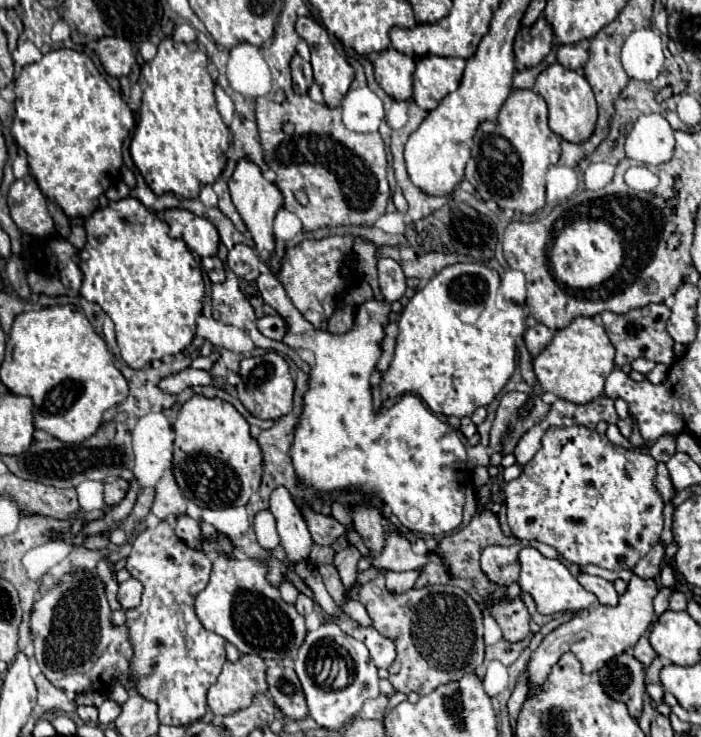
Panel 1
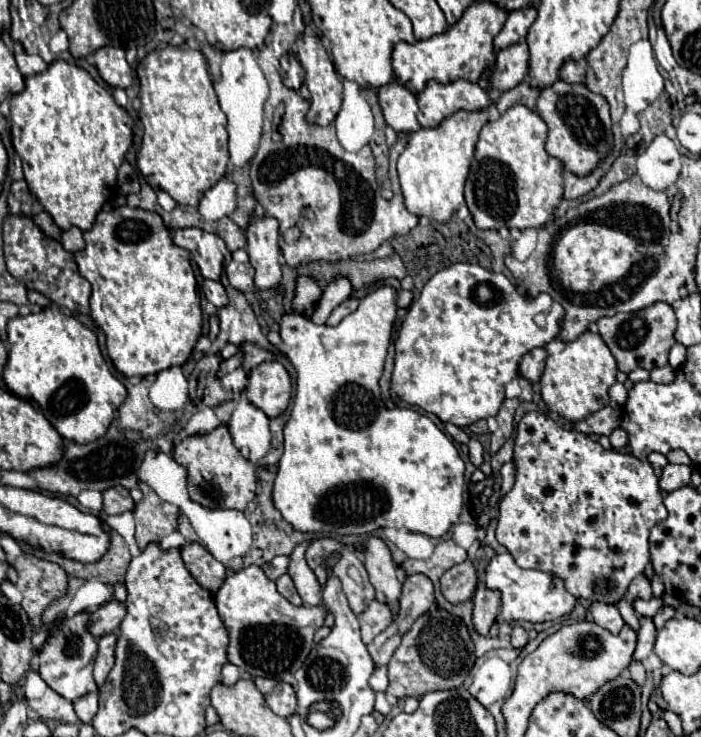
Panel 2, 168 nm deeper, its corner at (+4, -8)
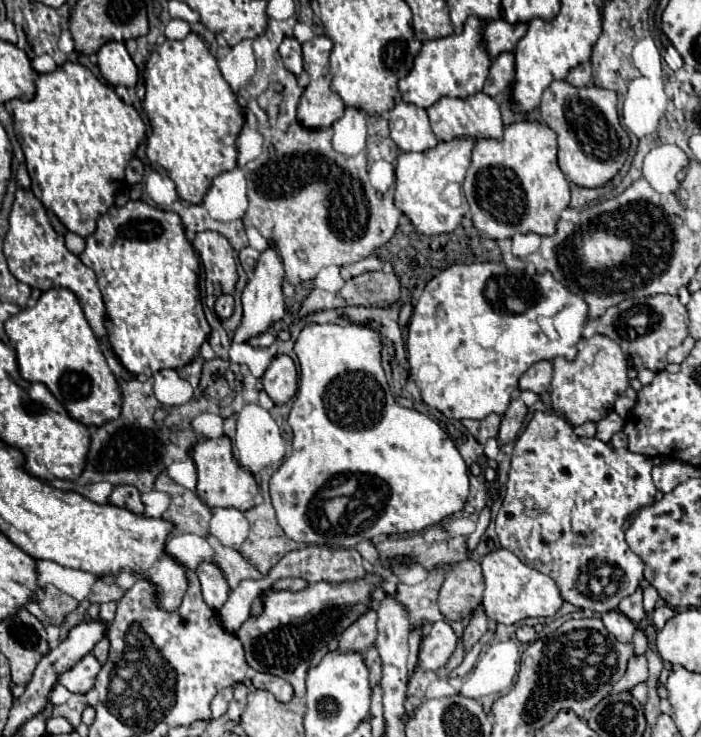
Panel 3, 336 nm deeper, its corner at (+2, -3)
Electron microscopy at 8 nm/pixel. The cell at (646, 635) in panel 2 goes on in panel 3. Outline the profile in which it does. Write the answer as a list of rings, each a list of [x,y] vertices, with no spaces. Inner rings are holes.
[[[632,657],[628,663],[628,669],[624,673],[624,677],[612,687],[612,693],[624,693],[624,691],[632,691],[634,685],[642,683],[648,679],[648,669],[646,669],[646,657]]]

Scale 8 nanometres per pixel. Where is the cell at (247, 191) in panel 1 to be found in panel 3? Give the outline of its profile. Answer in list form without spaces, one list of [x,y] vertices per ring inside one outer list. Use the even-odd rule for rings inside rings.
[[[270,245],[258,259],[258,265],[254,269],[252,279],[248,281],[244,293],[242,293],[242,307],[244,307],[244,317],[234,333],[234,343],[246,343],[252,337],[258,337],[270,329],[274,321],[280,321],[284,317],[284,295],[282,295],[282,279],[284,279],[284,267],[282,261],[278,259],[278,253]]]

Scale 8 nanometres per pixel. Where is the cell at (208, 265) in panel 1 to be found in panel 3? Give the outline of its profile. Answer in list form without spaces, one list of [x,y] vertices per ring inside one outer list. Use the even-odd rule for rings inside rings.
[[[220,295],[218,301],[216,301],[216,305],[214,305],[214,311],[216,311],[216,315],[220,319],[228,319],[232,315],[232,311],[234,311],[234,299],[232,299],[232,295]]]

